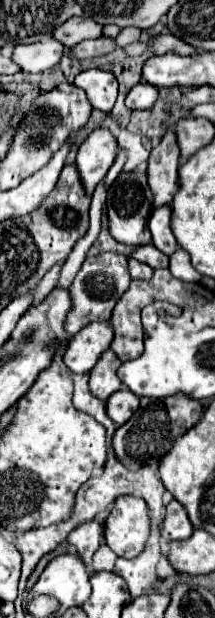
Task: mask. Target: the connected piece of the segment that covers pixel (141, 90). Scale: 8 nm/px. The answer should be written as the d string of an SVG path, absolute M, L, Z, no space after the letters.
M138 83L130 89L126 97L126 107L128 109L150 109L158 97L158 87L150 83Z

